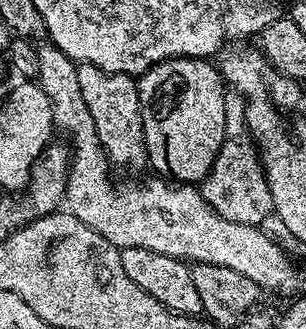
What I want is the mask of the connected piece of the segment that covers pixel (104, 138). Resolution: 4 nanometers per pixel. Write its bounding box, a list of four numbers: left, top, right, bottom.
[78,64,147,168]

